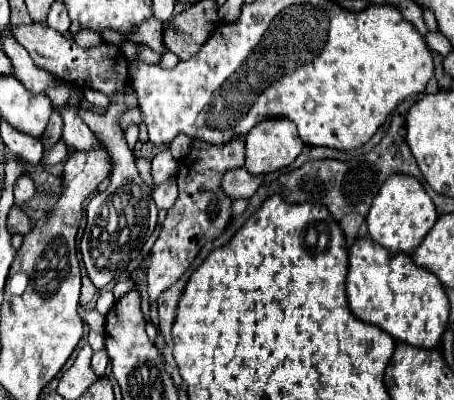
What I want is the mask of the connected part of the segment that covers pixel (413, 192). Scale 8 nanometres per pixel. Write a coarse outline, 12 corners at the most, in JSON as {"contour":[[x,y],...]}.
{"contour":[[414,176],[386,180],[370,238],[412,254],[438,212]]}

